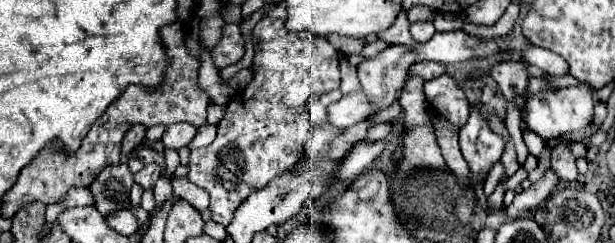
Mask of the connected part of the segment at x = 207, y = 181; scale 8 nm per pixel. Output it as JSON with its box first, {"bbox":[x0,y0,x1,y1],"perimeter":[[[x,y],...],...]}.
{"bbox":[189,16,339,226],"perimeter":[[[265,16],[255,24],[253,30],[263,42],[259,52],[253,58],[253,82],[239,92],[225,110],[223,120],[217,124],[217,138],[211,146],[191,150],[189,156],[189,182],[205,188],[211,196],[209,210],[211,218],[223,226],[229,226],[237,206],[253,192],[269,184],[271,178],[285,172],[289,166],[297,164],[297,160],[305,152],[305,144],[311,138],[309,132],[309,112],[307,104],[311,100],[319,100],[321,94],[339,88],[339,68],[337,68],[337,50],[321,36],[309,34],[309,30],[301,34],[289,34],[285,30],[285,22],[281,18]]]}

